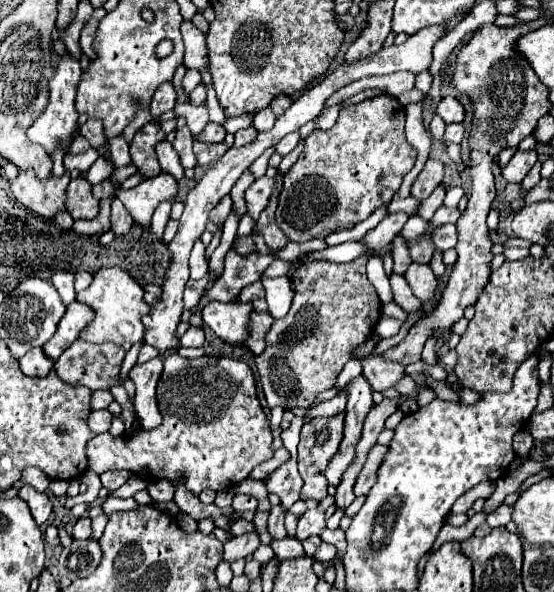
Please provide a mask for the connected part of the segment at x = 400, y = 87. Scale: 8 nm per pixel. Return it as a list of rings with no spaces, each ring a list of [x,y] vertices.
[[[393,73],[393,75],[387,75],[387,77],[363,77],[359,81],[353,81],[353,85],[345,85],[343,89],[339,89],[335,92],[325,103],[324,108],[332,105],[337,105],[339,101],[363,91],[363,89],[369,89],[369,87],[379,87],[379,89],[385,89],[385,93],[393,95],[393,97],[399,97],[403,95],[405,91],[413,89],[415,87],[415,73]]]

